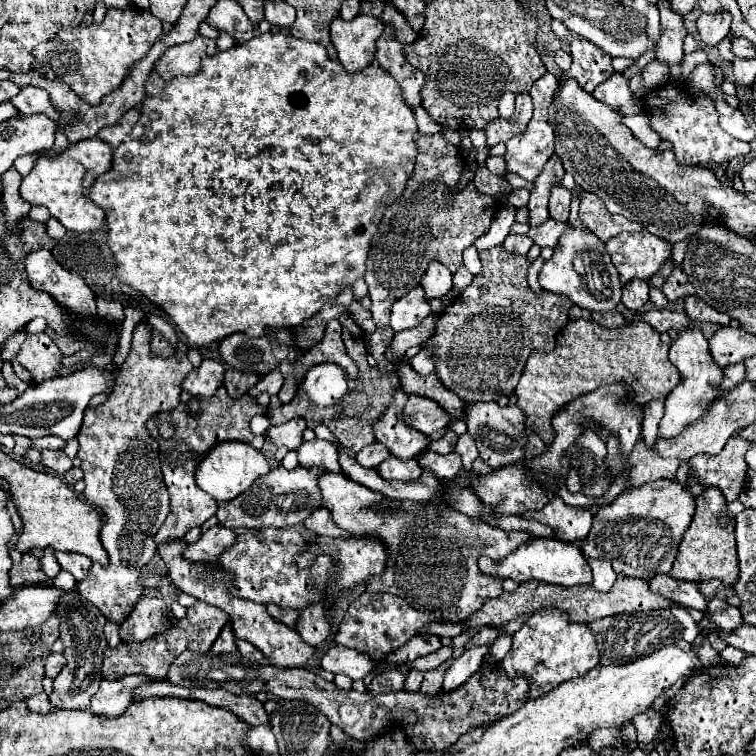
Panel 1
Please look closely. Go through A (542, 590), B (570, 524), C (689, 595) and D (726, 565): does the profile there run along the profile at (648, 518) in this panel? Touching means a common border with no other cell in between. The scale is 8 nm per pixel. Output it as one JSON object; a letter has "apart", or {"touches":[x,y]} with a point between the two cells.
{"A":{"touches":[633,577]},"B":{"touches":[589,529]},"C":{"touches":[658,574]},"D":{"touches":[682,535]}}

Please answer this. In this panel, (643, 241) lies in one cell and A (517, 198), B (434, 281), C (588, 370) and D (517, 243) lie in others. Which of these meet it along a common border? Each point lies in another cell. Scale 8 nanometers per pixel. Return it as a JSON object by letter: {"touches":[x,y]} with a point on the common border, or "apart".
{"A":"apart","B":"apart","C":"apart","D":"apart"}

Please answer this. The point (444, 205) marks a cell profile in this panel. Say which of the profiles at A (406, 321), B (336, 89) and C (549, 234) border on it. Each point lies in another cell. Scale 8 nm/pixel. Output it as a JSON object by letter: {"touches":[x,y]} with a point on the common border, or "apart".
{"A":{"touches":[396,300]},"B":{"touches":[391,203]},"C":"apart"}

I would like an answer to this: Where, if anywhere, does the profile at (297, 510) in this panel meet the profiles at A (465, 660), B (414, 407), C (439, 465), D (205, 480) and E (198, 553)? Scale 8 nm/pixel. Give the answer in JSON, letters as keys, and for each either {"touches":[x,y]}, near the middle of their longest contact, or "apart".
{"A":"apart","B":"apart","C":"apart","D":{"touches":[246,490]},"E":{"touches":[224,526]}}

